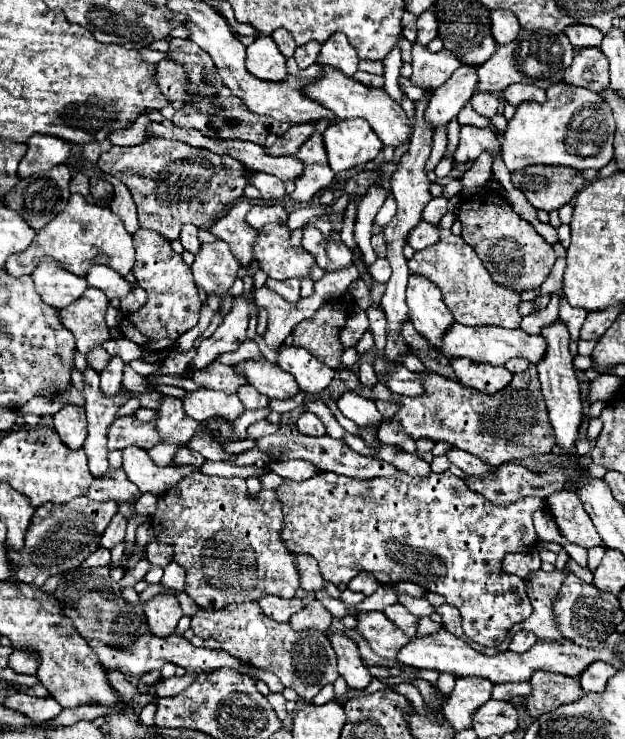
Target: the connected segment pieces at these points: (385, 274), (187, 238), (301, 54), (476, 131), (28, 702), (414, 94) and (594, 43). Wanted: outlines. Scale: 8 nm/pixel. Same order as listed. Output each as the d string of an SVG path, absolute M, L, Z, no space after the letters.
M380 257L372 267L368 267L368 273L372 275L372 279L376 279L380 283L386 283L390 279L390 275L392 275L388 259L386 257Z
M184 225L182 233L180 233L180 241L182 241L184 249L190 253L196 253L200 249L200 241L198 241L196 233L198 233L198 227L194 227L194 225Z
M310 41L308 45L298 47L296 53L294 53L294 59L296 59L298 67L300 69L306 69L308 65L312 65L316 61L316 57L318 57L318 51L320 51L320 47L318 47L316 41Z
M464 125L460 129L460 143L456 147L454 159L458 163L468 163L478 159L478 155L482 151L490 151L490 153L498 153L500 151L500 141L498 135L490 129L480 129L474 125Z
M14 691L4 699L4 705L20 711L24 715L28 715L30 719L34 719L36 723L42 723L46 719L54 719L56 715L60 715L60 711L64 709L54 697L46 697L46 699L38 699L38 697L30 697L22 691Z
M400 77L398 83L400 83L400 89L402 89L402 91L412 99L412 101L418 101L418 99L424 99L424 97L426 97L426 91L410 84L408 78Z
M570 25L570 27L566 27L564 33L568 35L570 43L580 49L582 47L600 47L600 43L604 39L604 33L590 25Z

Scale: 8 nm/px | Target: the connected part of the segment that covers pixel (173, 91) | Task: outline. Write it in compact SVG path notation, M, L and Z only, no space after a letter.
M168 59L160 61L156 65L154 81L158 83L158 87L162 87L162 91L166 93L166 97L174 105L174 109L180 109L184 105L184 101L188 99L188 93L186 93L188 77L184 75L184 71L174 61L172 63Z

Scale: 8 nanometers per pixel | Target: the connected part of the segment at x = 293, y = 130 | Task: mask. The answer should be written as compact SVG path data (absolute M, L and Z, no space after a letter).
M296 123L292 125L284 135L278 137L278 141L272 147L266 147L266 153L270 155L294 155L298 147L316 131L318 123Z

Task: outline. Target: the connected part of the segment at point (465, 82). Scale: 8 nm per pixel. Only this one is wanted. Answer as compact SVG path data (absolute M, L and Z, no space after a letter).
M466 65L458 67L444 85L432 91L428 107L424 111L426 123L430 123L432 127L440 127L456 119L458 111L474 95L476 81L478 81L476 67L466 67Z

